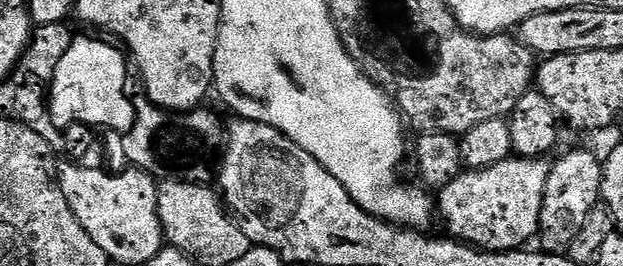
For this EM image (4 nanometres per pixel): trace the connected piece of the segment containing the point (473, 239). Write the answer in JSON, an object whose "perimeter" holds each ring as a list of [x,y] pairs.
{"perimeter":[[[512,156],[484,170],[468,169],[440,189],[437,214],[447,225],[446,233],[481,250],[517,250],[539,232],[539,217],[551,162],[546,157]]]}

